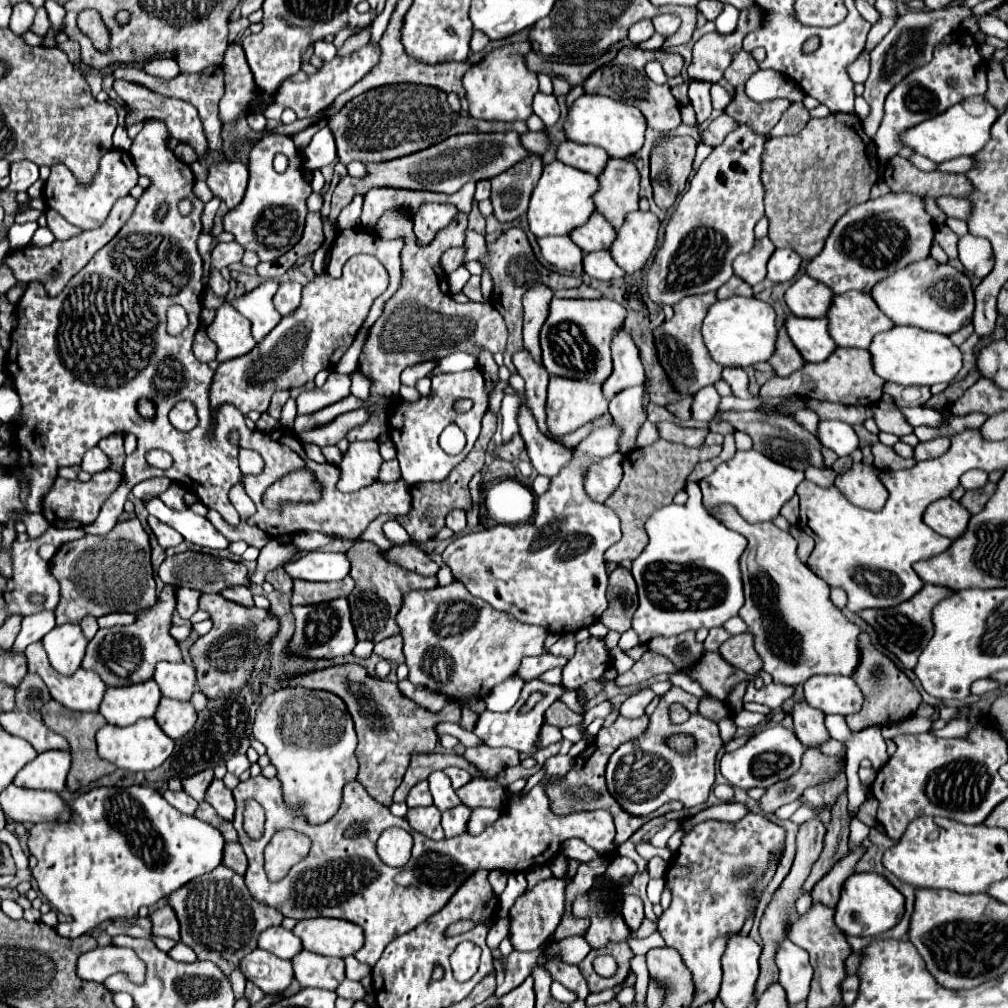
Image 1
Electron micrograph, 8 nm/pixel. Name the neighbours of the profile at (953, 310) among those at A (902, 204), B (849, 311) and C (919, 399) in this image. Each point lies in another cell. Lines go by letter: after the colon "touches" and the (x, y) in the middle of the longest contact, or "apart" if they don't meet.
A: touches (896, 270)
B: touches (881, 310)
C: apart

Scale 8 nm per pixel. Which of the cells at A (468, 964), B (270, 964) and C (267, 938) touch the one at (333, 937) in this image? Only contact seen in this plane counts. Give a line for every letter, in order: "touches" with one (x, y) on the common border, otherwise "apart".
A: apart
B: apart
C: touches (297, 937)

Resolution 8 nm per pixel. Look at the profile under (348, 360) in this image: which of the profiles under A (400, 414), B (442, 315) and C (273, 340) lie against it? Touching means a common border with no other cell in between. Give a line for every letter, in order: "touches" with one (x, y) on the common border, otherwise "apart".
A: apart
B: touches (362, 348)
C: touches (346, 350)

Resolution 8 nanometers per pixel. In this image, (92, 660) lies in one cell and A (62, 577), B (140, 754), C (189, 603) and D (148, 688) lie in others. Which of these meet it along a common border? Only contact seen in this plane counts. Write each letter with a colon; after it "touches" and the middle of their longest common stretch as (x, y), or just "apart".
A: touches (150, 606)
B: apart
C: touches (174, 599)
D: touches (130, 684)

